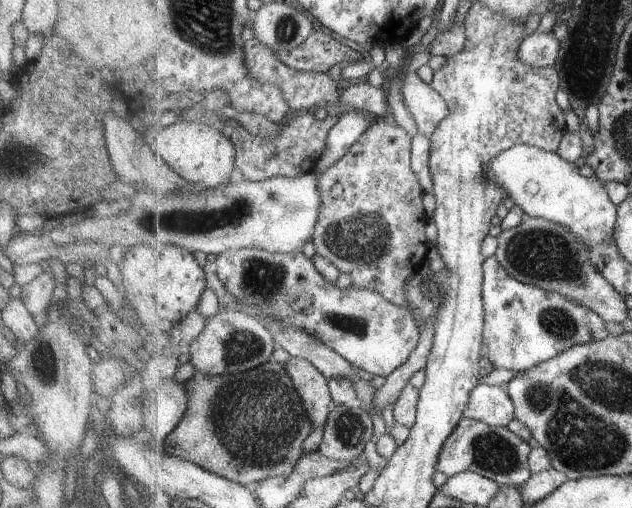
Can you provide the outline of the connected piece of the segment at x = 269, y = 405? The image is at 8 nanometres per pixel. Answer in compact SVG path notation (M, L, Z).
M271 360L256 369L220 377L206 372L189 371L186 373L186 387L187 412L165 439L164 449L168 454L192 462L244 487L252 487L266 478L288 478L297 469L306 454L302 444L314 431L314 424L284 364Z

